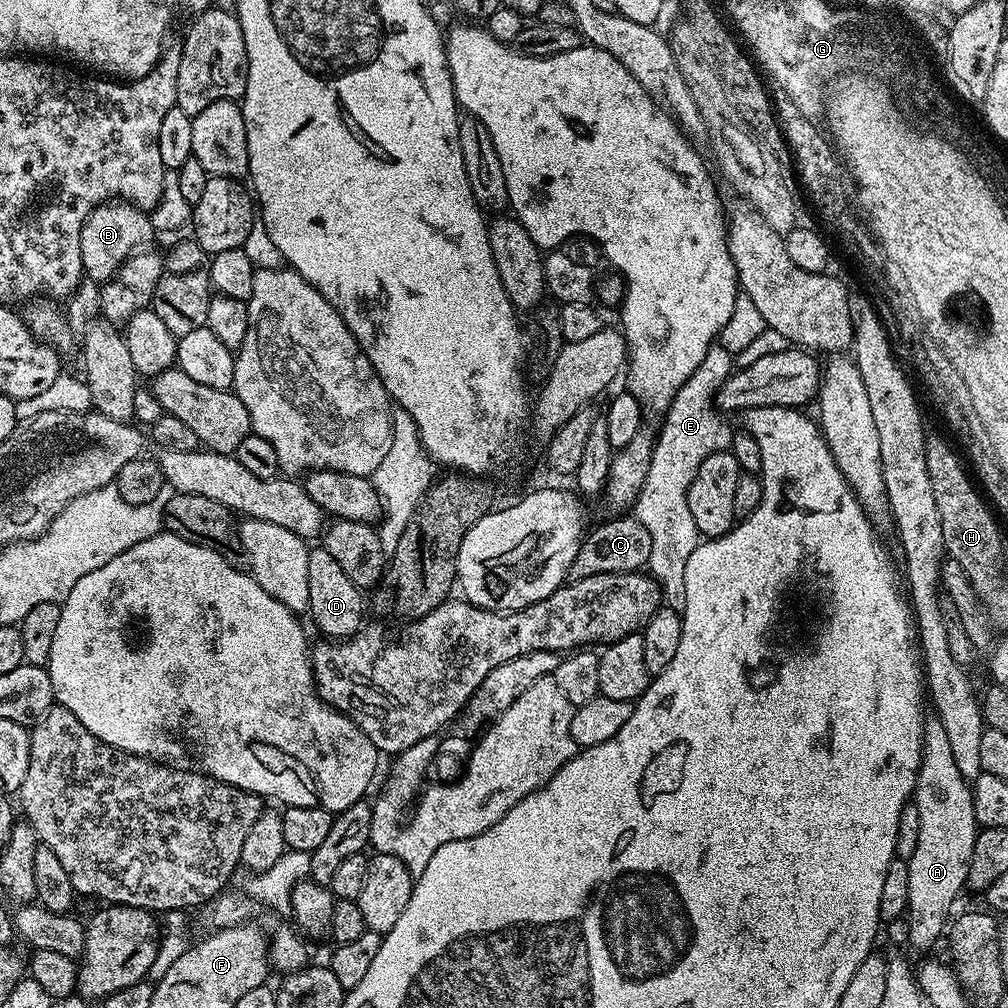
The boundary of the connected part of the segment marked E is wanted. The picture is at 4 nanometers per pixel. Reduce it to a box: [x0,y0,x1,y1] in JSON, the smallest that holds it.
[632,342,735,613]

